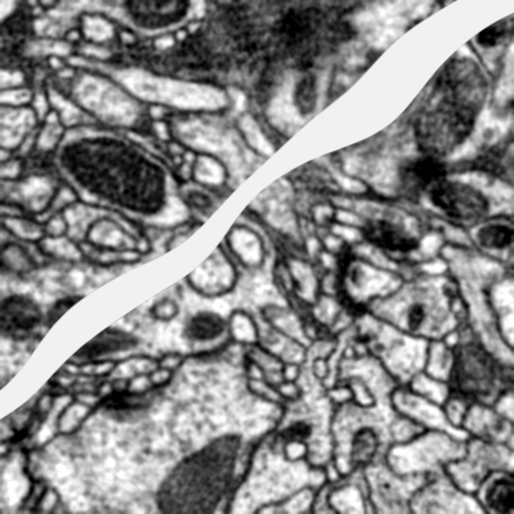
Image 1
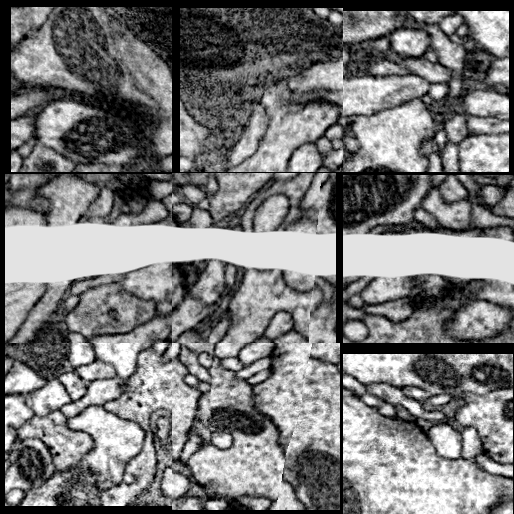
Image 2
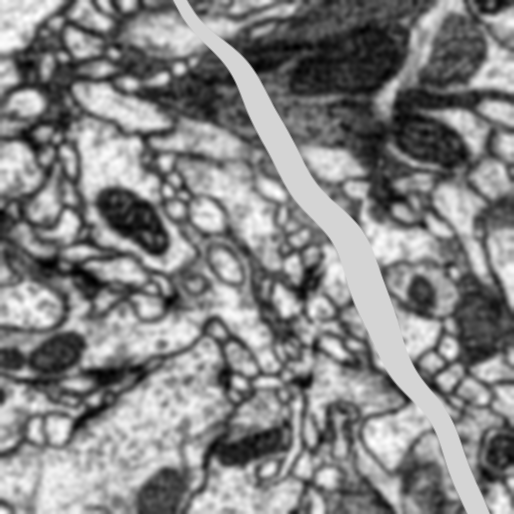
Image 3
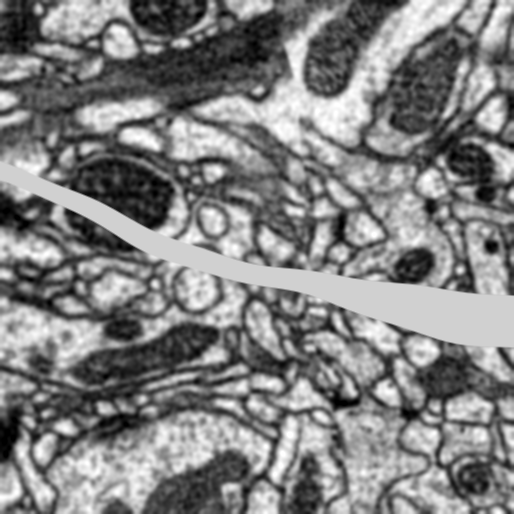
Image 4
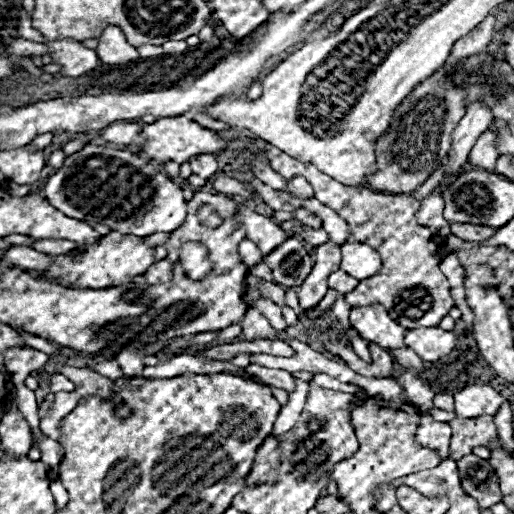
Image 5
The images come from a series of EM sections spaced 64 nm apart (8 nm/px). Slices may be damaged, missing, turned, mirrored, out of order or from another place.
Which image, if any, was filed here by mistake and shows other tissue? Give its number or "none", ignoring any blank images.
none

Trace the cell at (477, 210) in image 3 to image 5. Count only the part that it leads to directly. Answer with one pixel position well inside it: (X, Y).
(492, 330)

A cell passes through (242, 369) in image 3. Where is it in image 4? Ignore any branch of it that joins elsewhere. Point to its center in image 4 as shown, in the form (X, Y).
(256, 403)

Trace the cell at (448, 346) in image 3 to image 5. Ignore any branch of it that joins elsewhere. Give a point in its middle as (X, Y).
(431, 344)

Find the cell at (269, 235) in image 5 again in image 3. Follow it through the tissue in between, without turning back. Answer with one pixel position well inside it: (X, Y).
(288, 305)

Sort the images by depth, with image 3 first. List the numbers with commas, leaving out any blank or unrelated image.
3, 2, 1, 4, 5

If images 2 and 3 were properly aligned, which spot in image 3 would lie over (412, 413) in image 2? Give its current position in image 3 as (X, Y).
(88, 398)

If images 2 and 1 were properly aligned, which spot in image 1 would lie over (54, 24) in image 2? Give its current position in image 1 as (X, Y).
(483, 76)

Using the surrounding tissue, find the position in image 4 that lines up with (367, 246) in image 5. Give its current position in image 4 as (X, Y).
(369, 214)

